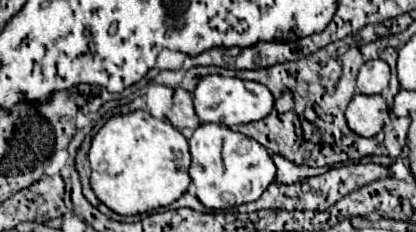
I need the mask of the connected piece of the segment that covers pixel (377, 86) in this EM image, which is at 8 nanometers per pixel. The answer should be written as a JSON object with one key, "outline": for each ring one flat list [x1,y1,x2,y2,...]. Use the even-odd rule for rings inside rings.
{"outline":[[380,58,368,60,362,64,358,72,358,92,380,94,388,88,388,80,390,80,390,66]]}

